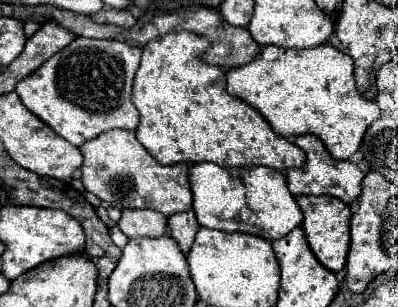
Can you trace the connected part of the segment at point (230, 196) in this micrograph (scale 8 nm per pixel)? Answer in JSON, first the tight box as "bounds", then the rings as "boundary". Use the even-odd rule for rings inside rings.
{"bounds":[189,162,303,240],"boundary":[[[211,162],[193,164],[189,172],[193,210],[197,222],[205,228],[221,232],[245,232],[265,240],[277,240],[287,236],[293,228],[301,226],[303,214],[295,202],[295,196],[287,188],[285,174],[273,168],[223,168]]]}

